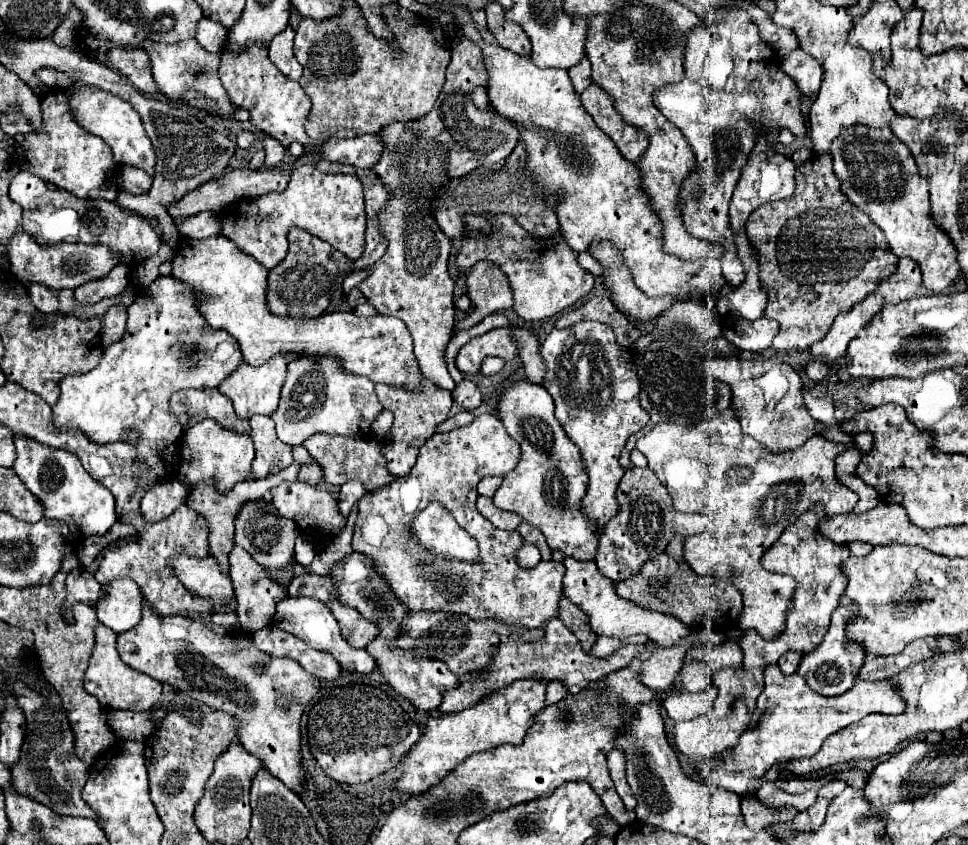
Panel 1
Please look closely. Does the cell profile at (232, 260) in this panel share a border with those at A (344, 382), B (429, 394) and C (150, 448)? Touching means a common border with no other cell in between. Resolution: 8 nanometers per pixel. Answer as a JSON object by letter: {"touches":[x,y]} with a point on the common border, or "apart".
{"A":{"touches":[341,365]},"B":{"touches":[402,386]},"C":{"touches":[205,318]}}

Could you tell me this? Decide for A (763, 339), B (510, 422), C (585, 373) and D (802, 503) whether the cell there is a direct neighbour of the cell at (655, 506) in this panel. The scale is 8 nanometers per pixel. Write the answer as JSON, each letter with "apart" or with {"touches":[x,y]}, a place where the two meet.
{"A":"apart","B":{"touches":[597,546]},"C":{"touches":[616,500]},"D":{"touches":[670,495]}}

